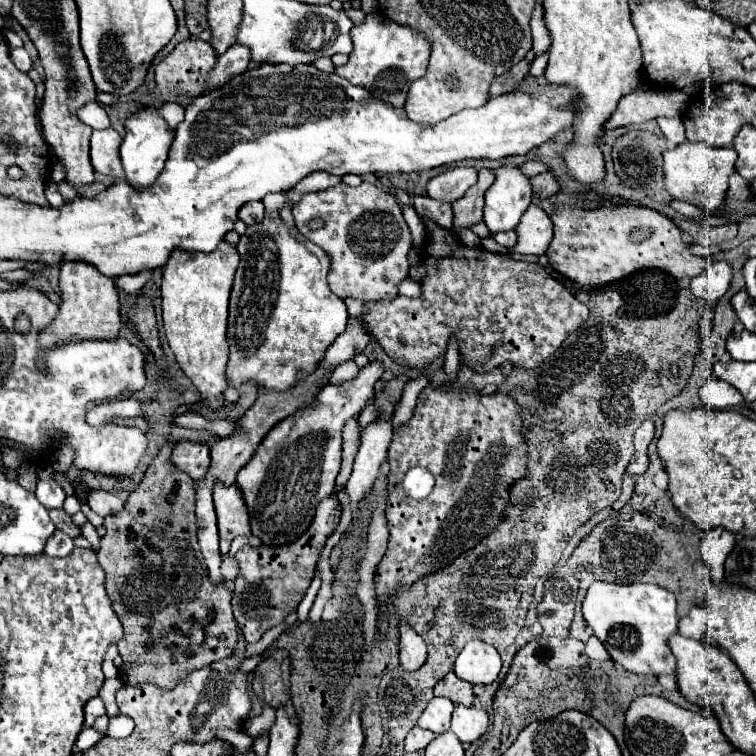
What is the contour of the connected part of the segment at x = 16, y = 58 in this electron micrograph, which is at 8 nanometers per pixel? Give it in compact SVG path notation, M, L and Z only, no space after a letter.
M19 47L19 49L11 49L11 61L15 63L17 69L21 69L21 71L25 71L25 73L31 69L29 53L27 53L23 47Z

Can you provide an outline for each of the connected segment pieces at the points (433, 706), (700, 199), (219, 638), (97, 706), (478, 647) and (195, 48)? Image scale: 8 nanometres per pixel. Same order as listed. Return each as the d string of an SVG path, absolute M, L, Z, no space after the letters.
M433 697L425 711L421 713L417 725L421 729L429 729L433 733L445 733L449 731L449 721L453 713L453 703L445 697Z
M685 141L679 147L665 151L663 159L665 159L663 163L665 187L673 199L697 205L709 215L713 215L723 205L727 189L729 189L729 177L735 173L733 165L737 161L737 153L733 149L709 147L705 143Z
M173 443L161 447L159 455L147 467L143 481L125 501L123 511L107 515L103 527L107 529L97 551L99 563L107 573L107 595L113 609L123 625L123 639L117 643L123 667L119 677L125 685L153 683L161 689L175 687L191 671L229 657L237 643L237 623L231 611L233 591L223 583L215 585L209 579L207 567L201 557L197 543L197 521L195 521L195 491L189 475L173 469L169 463Z
M93 697L87 701L85 705L85 727L91 727L95 723L97 717L101 717L105 713L105 707L103 707L103 701L99 697Z
M469 641L455 661L455 675L471 685L489 685L501 671L497 649L483 641Z
M187 39L183 43L179 43L175 47L175 51L155 67L155 81L157 81L159 95L165 101L171 101L173 95L185 95L185 97L205 95L207 93L207 77L213 71L215 61L217 61L217 55L207 41Z

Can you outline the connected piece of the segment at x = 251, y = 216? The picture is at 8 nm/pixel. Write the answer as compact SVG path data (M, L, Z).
M261 201L245 203L245 207L241 207L241 211L239 211L239 219L241 219L245 225L261 223L263 217L265 217L265 207L263 207Z

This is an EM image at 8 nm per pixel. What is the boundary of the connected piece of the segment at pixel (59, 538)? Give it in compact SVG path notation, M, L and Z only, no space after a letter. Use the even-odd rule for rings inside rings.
M57 529L57 531L49 537L43 553L45 553L47 557L65 557L71 553L74 547L73 539L63 533L63 531Z

